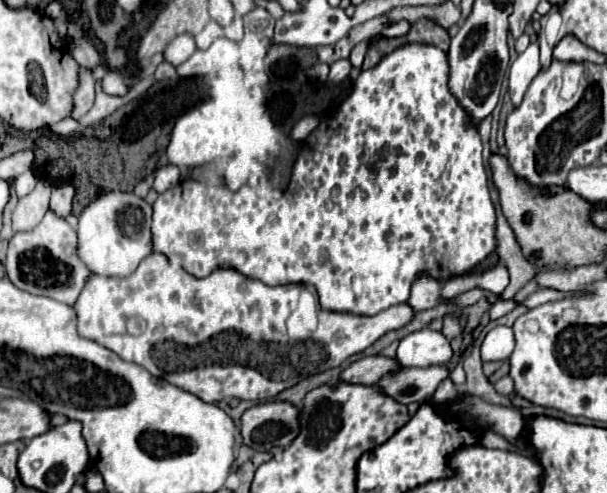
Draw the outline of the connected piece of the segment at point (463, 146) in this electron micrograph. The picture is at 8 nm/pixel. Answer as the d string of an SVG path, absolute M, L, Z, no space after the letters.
M405 45L405 47L399 47L395 49L393 53L385 55L381 59L381 63L373 69L367 69L367 71L361 71L359 77L355 79L355 85L353 85L353 91L351 95L333 111L333 113L327 113L325 119L321 121L321 125L301 143L301 153L295 161L295 167L293 167L293 175L291 175L291 183L289 183L289 189L287 193L283 195L283 199L279 201L265 201L265 199L257 199L255 191L245 185L241 187L241 191L229 191L227 187L213 187L213 185L207 185L207 183L199 183L199 181L181 181L177 187L161 193L157 197L157 201L153 203L153 225L151 225L151 231L153 231L153 251L159 251L159 253L165 253L169 255L169 259L177 259L185 271L189 271L191 275L195 277L205 277L209 275L215 267L233 267L237 269L239 273L251 277L251 279L259 279L263 281L265 285L283 285L283 283L305 283L305 285L315 285L317 293L319 293L319 303L323 309L327 311L347 311L347 313L355 313L355 315L375 315L391 305L397 305L397 303L405 303L409 299L409 289L411 289L411 283L413 279L417 277L417 273L425 271L429 273L431 277L439 279L439 281L447 281L451 275L461 275L465 273L467 269L475 267L477 263L481 263L493 249L495 249L495 209L493 209L493 203L491 203L491 197L489 197L489 189L487 189L487 175L485 175L485 169L483 169L483 161L481 161L481 139L479 139L479 133L477 129L471 129L471 127L465 127L467 123L467 115L465 111L461 109L461 105L457 103L457 99L449 93L447 89L447 79L449 79L449 67L447 67L447 55L439 49L439 47L433 47L433 45Z

